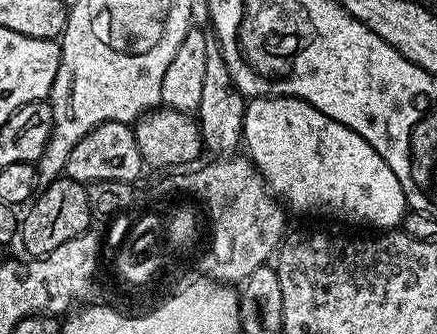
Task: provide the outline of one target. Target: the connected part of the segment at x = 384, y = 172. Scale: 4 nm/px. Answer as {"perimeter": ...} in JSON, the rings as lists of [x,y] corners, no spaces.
{"perimeter":[[[277,97],[276,99],[250,100],[243,109],[241,143],[244,148],[247,146],[247,151],[245,151],[246,158],[254,163],[259,174],[263,176],[272,196],[278,197],[288,208],[291,206],[295,211],[308,211],[311,215],[328,215],[331,219],[344,219],[347,223],[364,223],[367,227],[375,227],[371,229],[395,229],[402,224],[403,217],[409,210],[407,198],[401,189],[401,181],[397,181],[397,173],[393,173],[393,169],[389,169],[389,165],[376,153],[373,145],[369,145],[369,141],[365,141],[353,129],[349,129],[345,125],[341,125],[337,121],[325,117],[325,113],[321,113],[313,105],[309,105],[300,99]]]}

